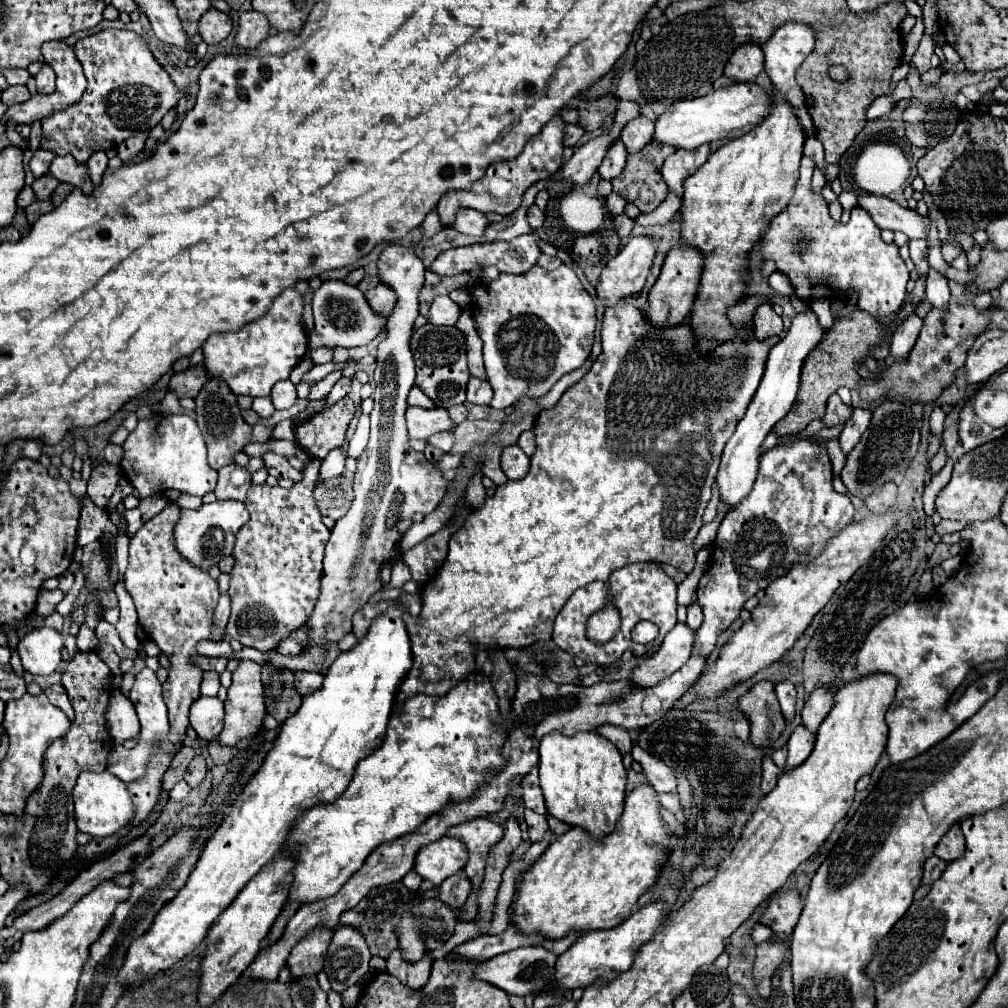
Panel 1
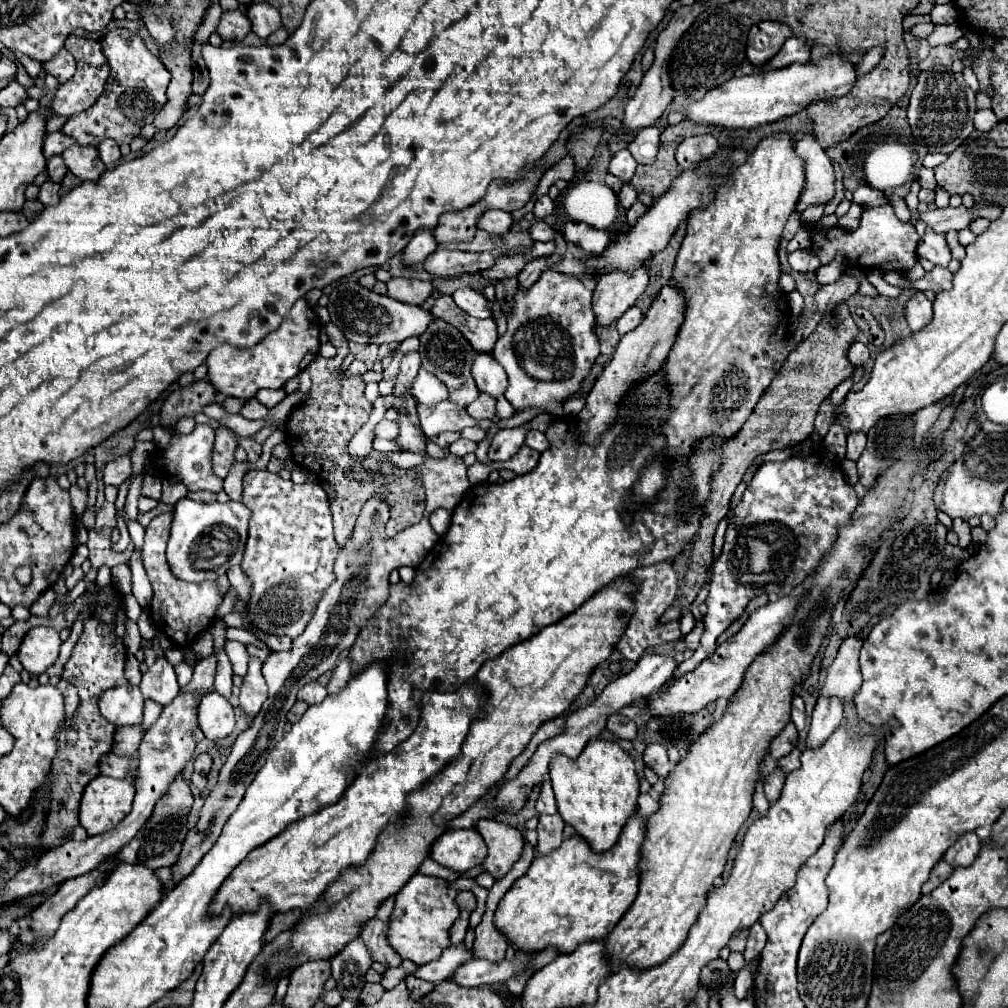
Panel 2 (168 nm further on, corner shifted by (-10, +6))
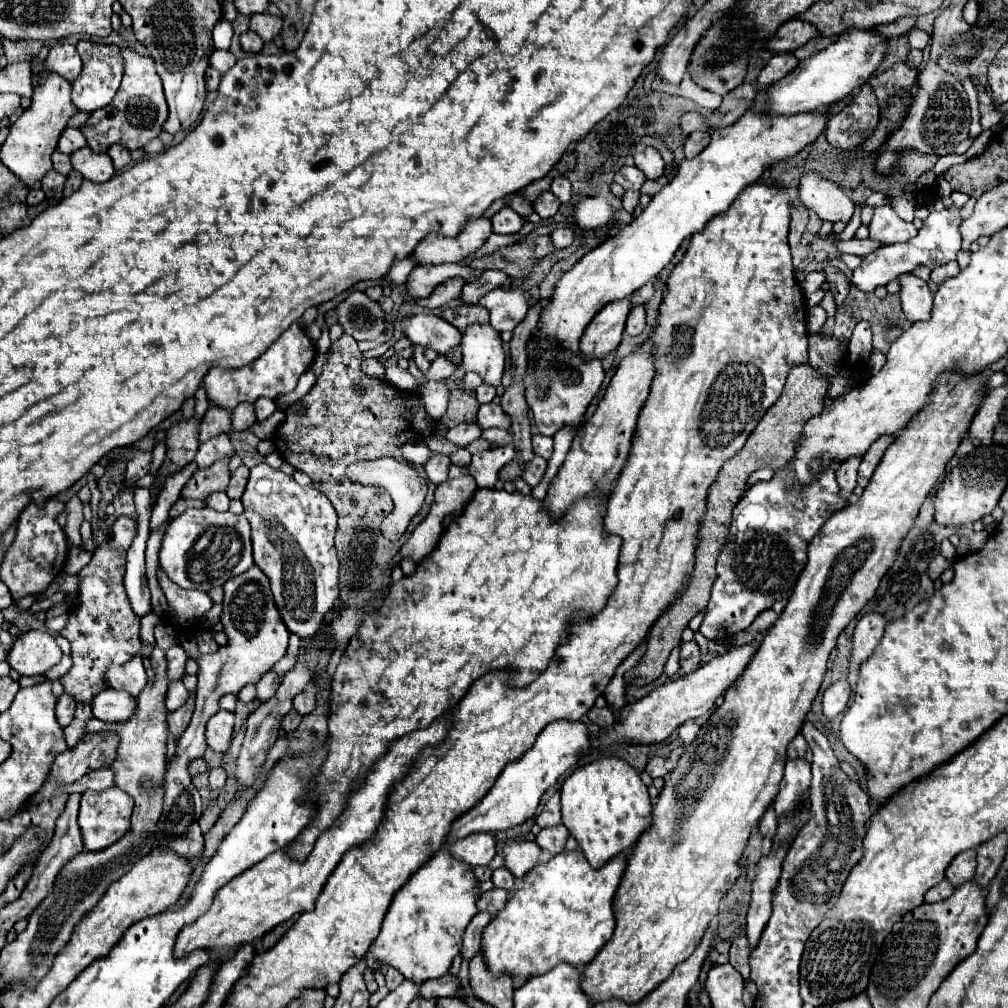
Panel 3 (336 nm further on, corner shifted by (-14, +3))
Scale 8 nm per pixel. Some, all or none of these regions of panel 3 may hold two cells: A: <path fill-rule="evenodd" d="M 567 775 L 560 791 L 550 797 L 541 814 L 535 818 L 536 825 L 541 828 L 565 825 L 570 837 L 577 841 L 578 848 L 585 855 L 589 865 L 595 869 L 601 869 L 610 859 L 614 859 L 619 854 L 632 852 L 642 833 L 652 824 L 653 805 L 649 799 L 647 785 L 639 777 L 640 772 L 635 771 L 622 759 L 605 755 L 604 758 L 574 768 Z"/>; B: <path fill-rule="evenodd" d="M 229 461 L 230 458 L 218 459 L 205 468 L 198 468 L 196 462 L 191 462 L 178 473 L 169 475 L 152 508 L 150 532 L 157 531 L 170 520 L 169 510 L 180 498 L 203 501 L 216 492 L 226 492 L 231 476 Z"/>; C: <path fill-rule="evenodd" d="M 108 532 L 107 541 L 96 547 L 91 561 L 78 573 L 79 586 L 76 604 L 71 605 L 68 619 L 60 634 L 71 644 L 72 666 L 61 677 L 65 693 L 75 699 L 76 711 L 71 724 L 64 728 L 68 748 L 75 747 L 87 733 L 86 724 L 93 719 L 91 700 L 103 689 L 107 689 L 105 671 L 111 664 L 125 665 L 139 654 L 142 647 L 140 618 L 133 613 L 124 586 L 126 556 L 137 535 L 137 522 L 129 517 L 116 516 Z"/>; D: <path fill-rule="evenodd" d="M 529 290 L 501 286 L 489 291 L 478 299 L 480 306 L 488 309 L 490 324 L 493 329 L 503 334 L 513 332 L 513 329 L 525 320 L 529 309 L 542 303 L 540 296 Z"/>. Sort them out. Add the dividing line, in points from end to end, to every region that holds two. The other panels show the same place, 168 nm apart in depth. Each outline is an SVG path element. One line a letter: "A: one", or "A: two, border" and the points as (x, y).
A: two, border (559, 791), (561, 807), (562, 823)
B: two, border (197, 467), (182, 486), (180, 497)
C: one
D: one

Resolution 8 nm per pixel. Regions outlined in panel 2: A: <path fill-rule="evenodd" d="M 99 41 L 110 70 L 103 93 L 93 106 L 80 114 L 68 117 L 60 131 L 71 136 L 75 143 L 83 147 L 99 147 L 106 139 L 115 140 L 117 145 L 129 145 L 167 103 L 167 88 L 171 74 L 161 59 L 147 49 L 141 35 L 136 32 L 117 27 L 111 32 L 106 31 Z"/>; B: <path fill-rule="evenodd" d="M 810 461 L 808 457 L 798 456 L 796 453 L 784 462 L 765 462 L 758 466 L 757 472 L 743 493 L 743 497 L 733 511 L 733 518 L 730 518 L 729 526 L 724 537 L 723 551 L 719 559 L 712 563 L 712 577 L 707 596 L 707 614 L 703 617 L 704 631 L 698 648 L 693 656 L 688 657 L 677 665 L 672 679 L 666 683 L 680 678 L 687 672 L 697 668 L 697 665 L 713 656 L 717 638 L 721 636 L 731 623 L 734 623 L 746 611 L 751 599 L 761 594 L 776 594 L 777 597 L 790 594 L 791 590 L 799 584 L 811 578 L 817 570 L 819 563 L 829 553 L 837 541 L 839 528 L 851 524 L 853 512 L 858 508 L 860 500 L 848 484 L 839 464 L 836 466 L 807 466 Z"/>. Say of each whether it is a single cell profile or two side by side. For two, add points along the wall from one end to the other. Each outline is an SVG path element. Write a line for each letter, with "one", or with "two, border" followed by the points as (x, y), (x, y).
A: one
B: one

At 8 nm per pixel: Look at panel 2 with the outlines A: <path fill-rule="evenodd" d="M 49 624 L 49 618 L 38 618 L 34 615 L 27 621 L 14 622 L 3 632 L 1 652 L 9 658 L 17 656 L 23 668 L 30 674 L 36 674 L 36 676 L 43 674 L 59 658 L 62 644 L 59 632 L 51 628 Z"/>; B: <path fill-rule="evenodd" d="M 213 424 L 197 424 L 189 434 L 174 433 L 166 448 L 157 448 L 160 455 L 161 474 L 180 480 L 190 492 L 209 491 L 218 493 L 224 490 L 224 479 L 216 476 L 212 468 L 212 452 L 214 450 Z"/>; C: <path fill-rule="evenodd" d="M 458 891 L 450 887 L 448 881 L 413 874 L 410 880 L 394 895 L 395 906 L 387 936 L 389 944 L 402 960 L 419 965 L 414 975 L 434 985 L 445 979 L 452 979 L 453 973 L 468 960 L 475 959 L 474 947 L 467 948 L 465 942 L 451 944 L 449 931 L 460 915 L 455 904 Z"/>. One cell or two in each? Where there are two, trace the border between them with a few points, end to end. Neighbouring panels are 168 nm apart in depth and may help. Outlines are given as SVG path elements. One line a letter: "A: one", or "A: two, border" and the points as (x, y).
A: two, border (48, 625), (34, 625), (22, 637), (16, 655)
B: one
C: two, border (451, 944), (438, 957), (419, 965)

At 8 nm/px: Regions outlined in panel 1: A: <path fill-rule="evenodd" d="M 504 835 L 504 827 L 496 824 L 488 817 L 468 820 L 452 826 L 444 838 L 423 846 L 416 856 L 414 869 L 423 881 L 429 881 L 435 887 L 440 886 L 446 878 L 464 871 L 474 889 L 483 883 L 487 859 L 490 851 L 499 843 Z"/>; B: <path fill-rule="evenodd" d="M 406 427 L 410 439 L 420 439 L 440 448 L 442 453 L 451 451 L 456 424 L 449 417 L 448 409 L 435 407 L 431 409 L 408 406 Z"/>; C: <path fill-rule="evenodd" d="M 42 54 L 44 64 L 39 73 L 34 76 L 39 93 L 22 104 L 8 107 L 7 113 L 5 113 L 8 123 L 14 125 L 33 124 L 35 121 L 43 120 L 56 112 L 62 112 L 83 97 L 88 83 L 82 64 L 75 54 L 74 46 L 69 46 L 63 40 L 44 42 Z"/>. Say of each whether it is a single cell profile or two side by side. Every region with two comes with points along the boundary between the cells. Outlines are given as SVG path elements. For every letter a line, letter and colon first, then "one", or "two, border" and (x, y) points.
A: two, border (446, 835), (456, 837), (466, 847), (468, 858), (463, 867), (464, 870)
B: two, border (452, 430), (434, 433), (426, 440)
C: two, border (44, 64), (46, 63), (54, 72), (55, 86), (50, 93), (39, 93)

